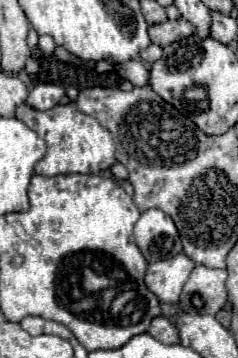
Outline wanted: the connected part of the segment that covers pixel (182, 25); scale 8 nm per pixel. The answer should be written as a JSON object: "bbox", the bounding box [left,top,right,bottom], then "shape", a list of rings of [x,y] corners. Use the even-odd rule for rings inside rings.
{"bbox":[148,19,194,47],"shape":[[[176,19],[176,21],[164,21],[164,23],[158,23],[158,25],[152,25],[148,29],[148,35],[152,39],[152,43],[158,43],[160,47],[166,47],[174,41],[180,41],[180,39],[186,39],[194,33],[194,25],[184,21],[184,19]]]}

